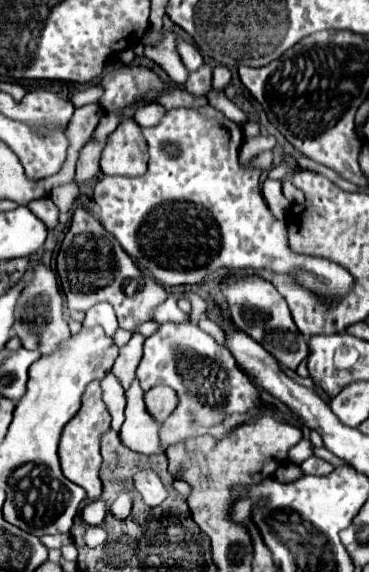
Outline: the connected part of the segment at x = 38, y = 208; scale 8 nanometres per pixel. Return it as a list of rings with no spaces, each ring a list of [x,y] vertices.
[[[43,197],[39,201],[31,201],[31,203],[27,203],[27,207],[33,215],[37,215],[47,225],[47,231],[53,231],[57,227],[59,209],[53,205],[53,201],[49,197]]]

